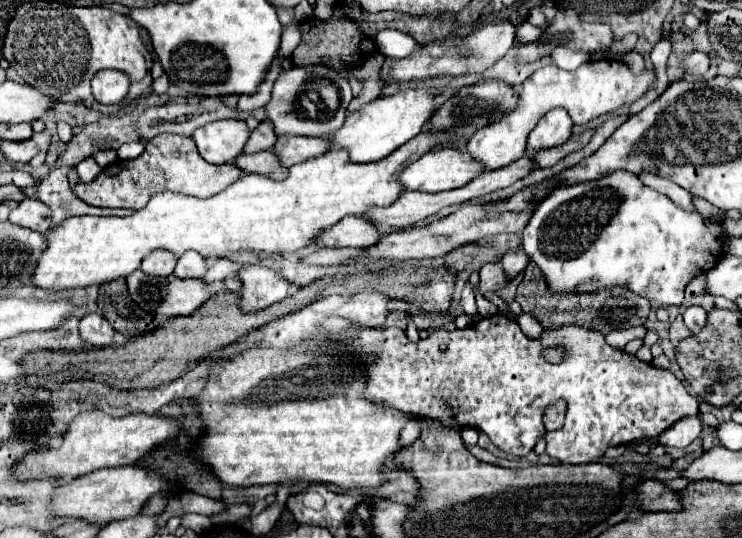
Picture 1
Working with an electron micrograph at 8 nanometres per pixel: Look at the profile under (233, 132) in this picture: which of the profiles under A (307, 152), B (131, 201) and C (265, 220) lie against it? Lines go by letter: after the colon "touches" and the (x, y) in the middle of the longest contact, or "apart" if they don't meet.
A: apart
B: touches (203, 157)
C: apart

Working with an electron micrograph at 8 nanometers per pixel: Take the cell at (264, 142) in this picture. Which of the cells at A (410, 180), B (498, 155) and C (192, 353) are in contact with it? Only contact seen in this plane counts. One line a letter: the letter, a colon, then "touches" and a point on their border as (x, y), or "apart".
A: apart
B: apart
C: apart

